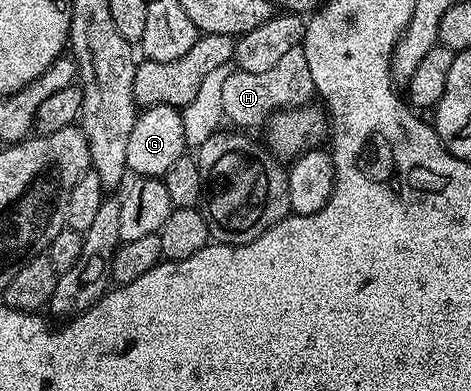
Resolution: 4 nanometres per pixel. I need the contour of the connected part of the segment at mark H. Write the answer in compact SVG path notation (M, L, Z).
M297 47L286 51L286 55L282 55L282 59L274 63L274 67L270 67L270 71L251 73L236 69L230 75L226 75L226 84L222 86L222 111L229 122L233 121L236 124L233 126L248 131L251 125L263 126L273 113L279 113L285 109L299 109L300 106L309 104L315 97L316 88L314 79L310 75L310 67L306 63L306 55L303 48Z

